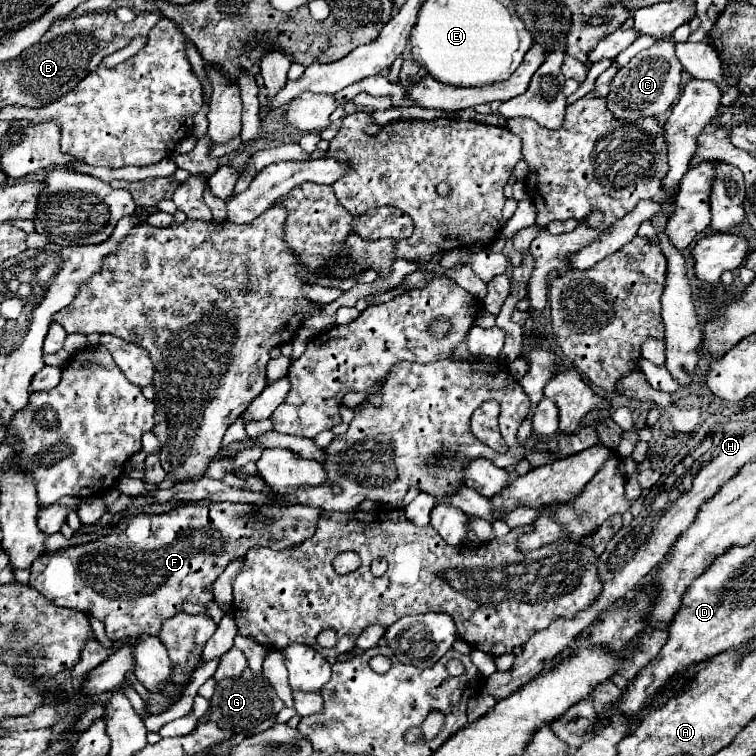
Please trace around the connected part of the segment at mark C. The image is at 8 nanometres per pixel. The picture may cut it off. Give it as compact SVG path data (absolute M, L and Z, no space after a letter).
M667 40L655 42L651 48L639 52L631 62L615 74L611 80L611 90L607 94L607 108L615 118L635 120L641 116L659 116L665 114L677 100L681 90L681 72L683 66L675 56L675 48Z

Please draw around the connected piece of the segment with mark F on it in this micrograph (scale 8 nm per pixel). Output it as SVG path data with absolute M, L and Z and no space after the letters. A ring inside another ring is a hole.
M213 502L209 506L199 506L199 504L185 504L179 506L171 512L165 514L139 514L139 516L131 516L127 520L119 520L117 524L113 524L109 528L109 532L97 540L79 544L79 546L69 546L57 552L45 552L39 558L35 558L33 566L31 566L31 582L29 586L33 586L35 590L39 590L41 594L45 594L45 598L49 598L53 604L57 606L65 606L65 608L73 608L73 610L81 610L87 612L91 616L95 616L97 620L101 620L105 624L105 632L111 640L121 640L121 638L137 638L141 634L149 634L149 636L157 636L163 622L173 618L175 614L183 612L183 604L185 602L197 602L197 604L209 604L213 600L213 582L221 576L221 572L227 568L227 564L237 558L243 556L249 548L253 546L267 546L273 550L283 550L285 546L293 546L297 542L305 542L305 538L311 538L317 530L317 518L319 518L321 510L311 508L311 506L301 506L301 504L289 504L289 506L257 506L257 514L255 514L255 504L231 504L231 502ZM257 516L265 518L265 520L257 520Z

